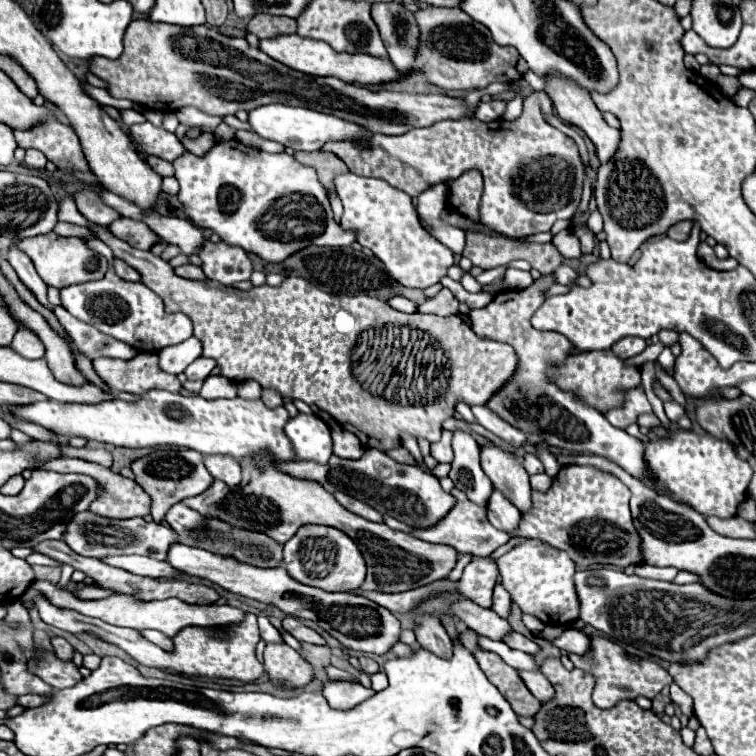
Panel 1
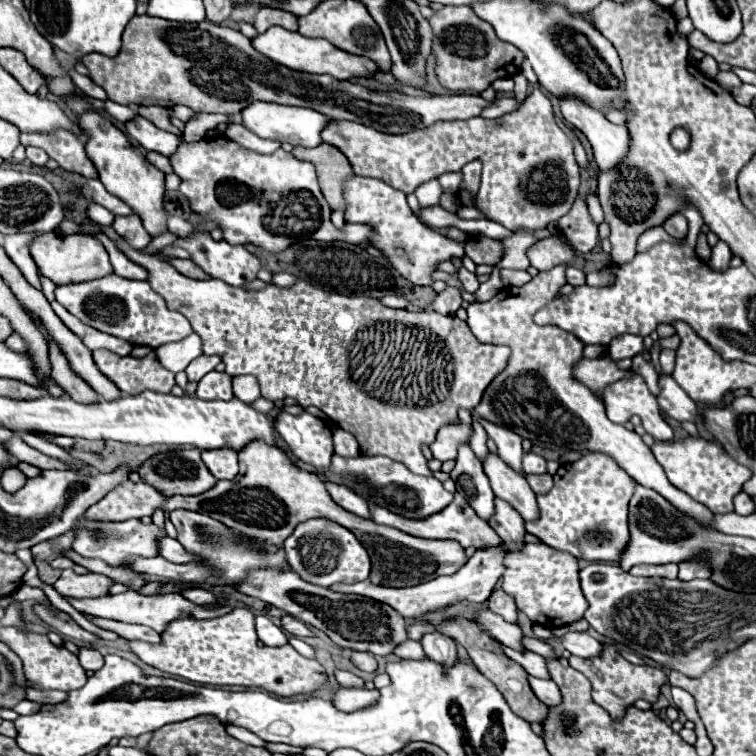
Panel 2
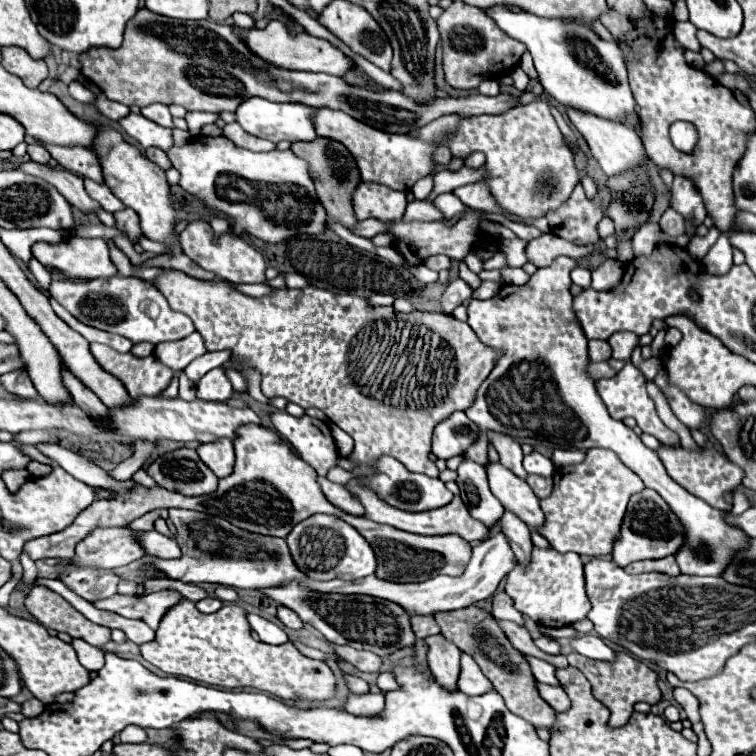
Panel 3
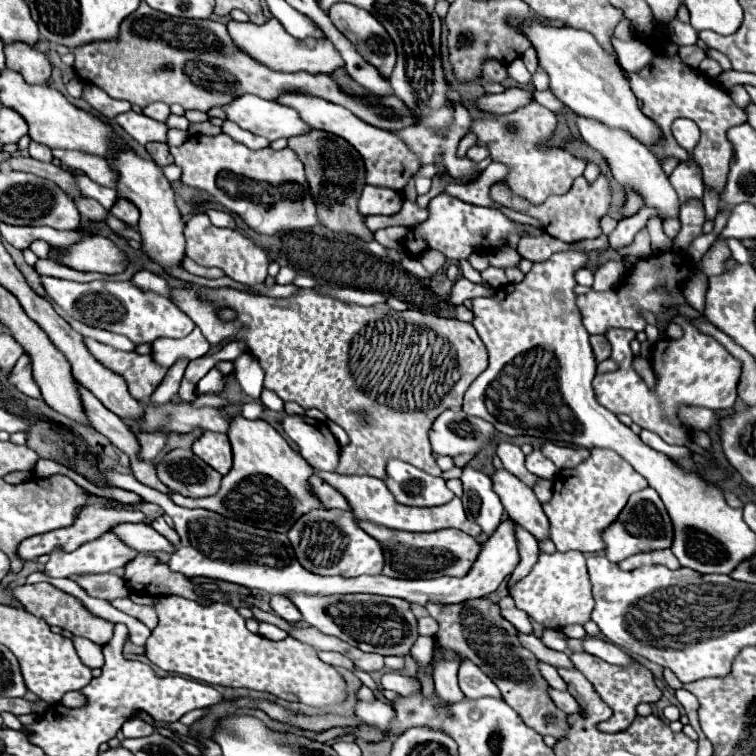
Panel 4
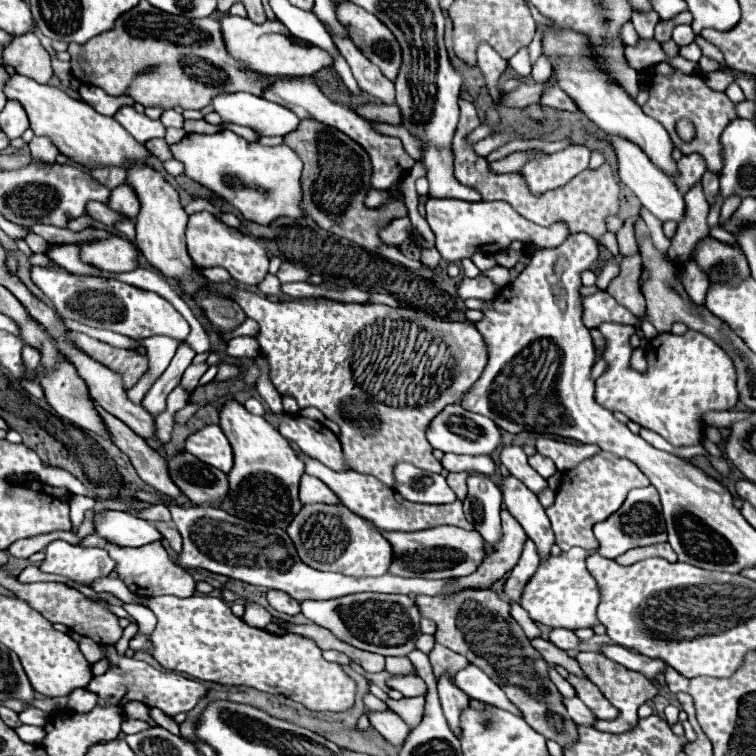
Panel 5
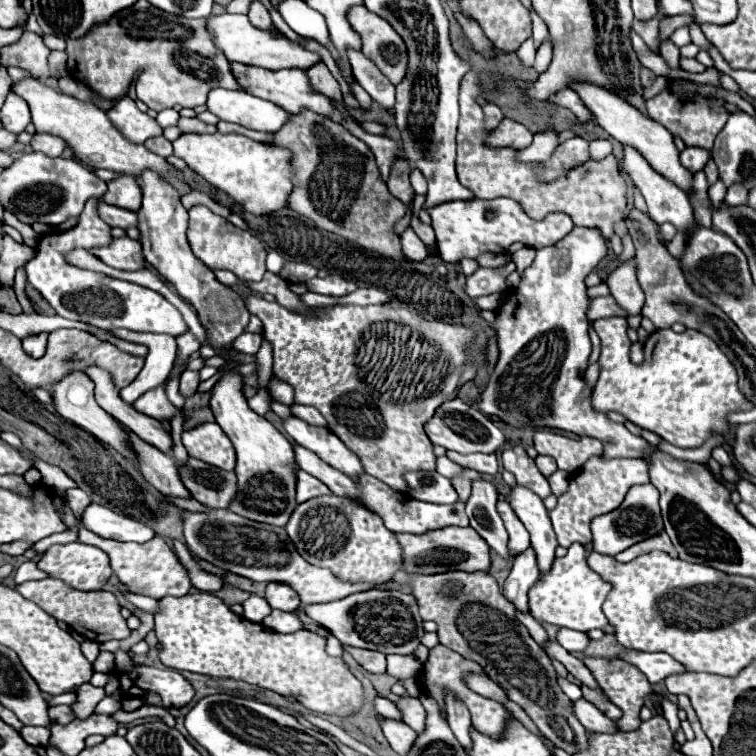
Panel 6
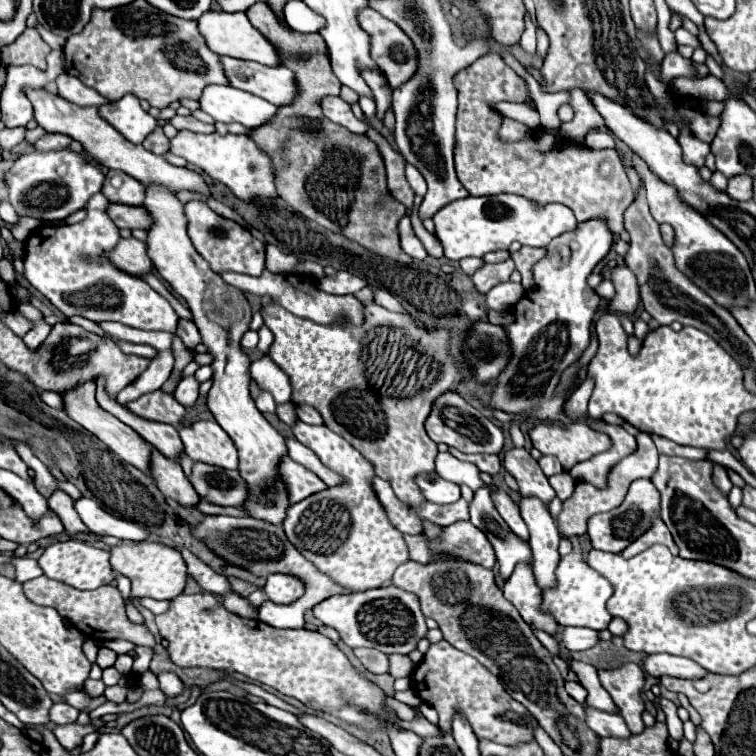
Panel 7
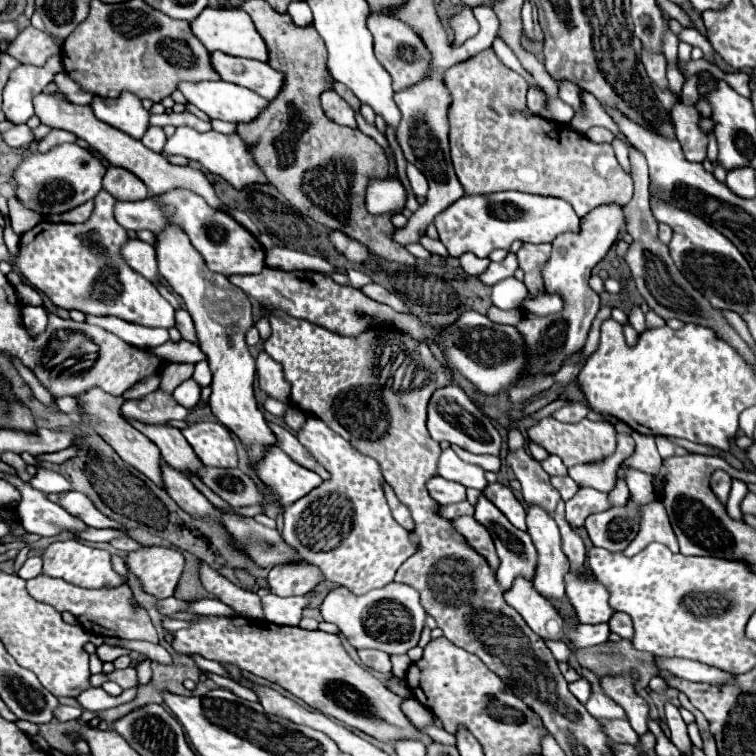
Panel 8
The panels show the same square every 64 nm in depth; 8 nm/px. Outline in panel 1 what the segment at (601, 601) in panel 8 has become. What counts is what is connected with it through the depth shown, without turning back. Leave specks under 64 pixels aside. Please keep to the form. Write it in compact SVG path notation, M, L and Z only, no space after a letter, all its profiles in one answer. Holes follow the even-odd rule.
M526 540L500 556L498 568L502 586L524 614L536 616L546 626L566 626L580 616L580 600L574 586L576 564L572 564L566 552L560 552L558 548L552 548L540 540Z

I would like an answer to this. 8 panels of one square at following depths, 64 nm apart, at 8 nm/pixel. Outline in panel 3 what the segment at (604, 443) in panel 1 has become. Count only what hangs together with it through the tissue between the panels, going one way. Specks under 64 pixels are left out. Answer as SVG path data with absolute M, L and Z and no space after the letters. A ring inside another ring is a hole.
M558 256L548 268L538 268L524 286L506 284L488 300L470 300L468 324L484 344L500 348L502 356L476 390L466 416L476 422L482 432L498 428L498 432L514 434L514 438L550 440L552 444L578 450L598 446L616 452L678 516L684 528L684 544L680 552L676 552L680 572L692 576L722 576L730 564L730 556L748 548L748 540L752 540L742 528L728 524L726 516L742 514L750 502L742 492L735 491L732 509L720 512L698 496L692 496L692 492L680 488L680 484L668 476L662 460L654 450L642 444L632 428L608 414L594 388L594 380L588 376L588 338L580 332L580 324L576 324L576 314L572 312L570 272L576 266L578 262L570 256Z

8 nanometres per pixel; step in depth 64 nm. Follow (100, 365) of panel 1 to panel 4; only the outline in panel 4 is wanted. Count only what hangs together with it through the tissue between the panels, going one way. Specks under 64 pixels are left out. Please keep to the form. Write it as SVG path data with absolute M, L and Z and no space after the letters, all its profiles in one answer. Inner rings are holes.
M84 340L84 344L100 364L124 376L130 394L140 402L144 402L154 392L154 388L166 374L166 370L154 364L150 356L142 356L136 352L120 352L96 340Z

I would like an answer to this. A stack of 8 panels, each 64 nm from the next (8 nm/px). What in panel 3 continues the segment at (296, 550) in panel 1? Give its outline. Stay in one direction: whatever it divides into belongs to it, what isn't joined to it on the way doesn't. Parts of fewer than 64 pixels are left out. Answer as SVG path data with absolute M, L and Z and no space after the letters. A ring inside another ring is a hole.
M314 514L302 520L286 536L286 542L290 546L296 566L314 580L356 580L376 572L374 548L368 544L368 540L364 540L364 536L360 536L360 532L356 532L356 528L340 520L338 516Z

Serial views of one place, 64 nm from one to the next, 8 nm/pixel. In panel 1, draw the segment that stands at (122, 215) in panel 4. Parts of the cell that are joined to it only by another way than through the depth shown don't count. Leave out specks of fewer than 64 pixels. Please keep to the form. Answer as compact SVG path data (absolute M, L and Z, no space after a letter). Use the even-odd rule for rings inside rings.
M120 216L108 228L116 238L128 242L130 246L134 246L138 250L150 250L160 240L142 220L128 220L128 218Z

